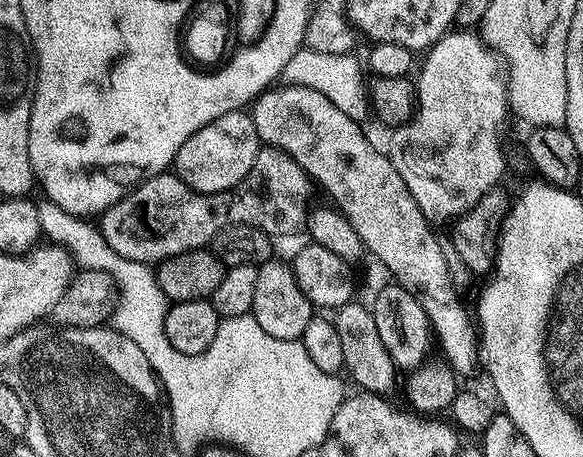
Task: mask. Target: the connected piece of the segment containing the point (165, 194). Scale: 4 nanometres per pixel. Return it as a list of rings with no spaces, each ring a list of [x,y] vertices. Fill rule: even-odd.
[[[262,146],[255,157],[255,165],[251,165],[247,177],[243,177],[243,181],[239,181],[239,185],[235,185],[232,191],[203,195],[192,191],[176,173],[162,173],[151,177],[146,183],[138,183],[114,207],[102,211],[99,216],[99,230],[107,245],[119,257],[136,263],[156,265],[179,253],[208,248],[213,238],[228,227],[254,227],[270,237],[295,234],[307,223],[305,198],[309,195],[309,187],[311,188],[309,176],[288,153]]]

